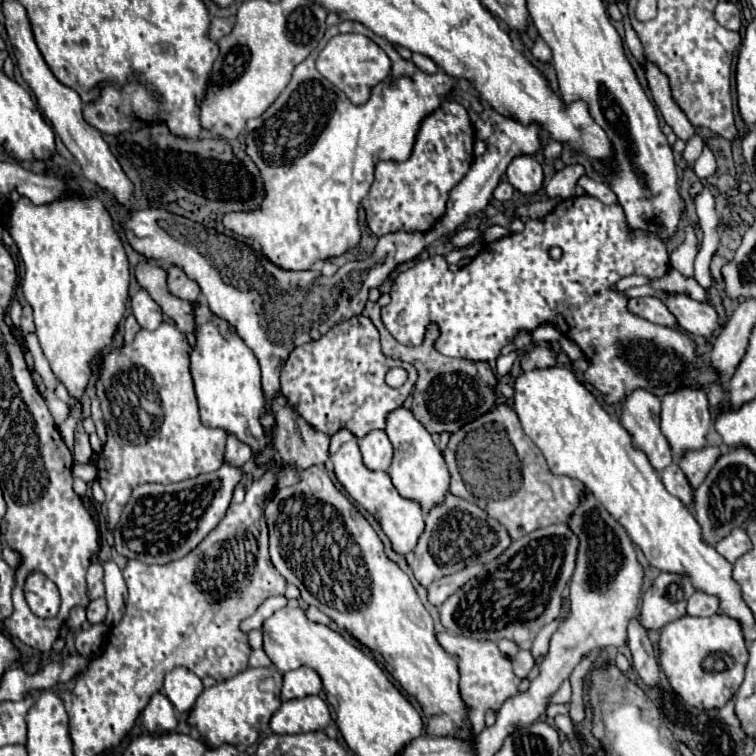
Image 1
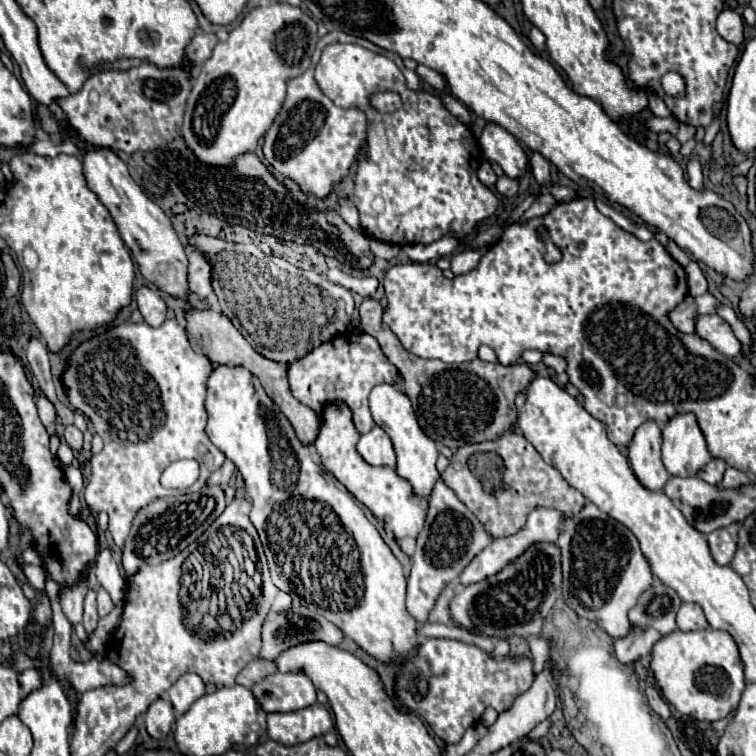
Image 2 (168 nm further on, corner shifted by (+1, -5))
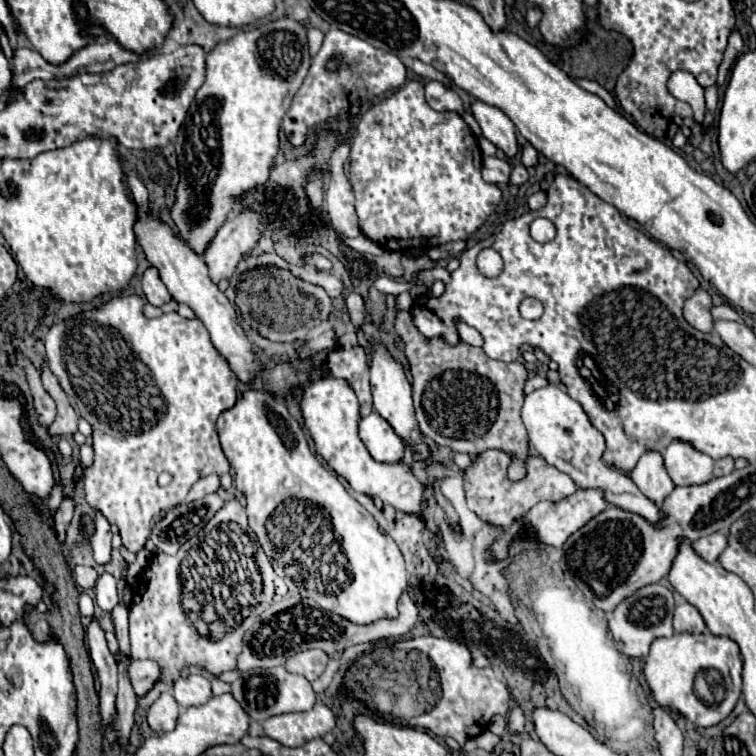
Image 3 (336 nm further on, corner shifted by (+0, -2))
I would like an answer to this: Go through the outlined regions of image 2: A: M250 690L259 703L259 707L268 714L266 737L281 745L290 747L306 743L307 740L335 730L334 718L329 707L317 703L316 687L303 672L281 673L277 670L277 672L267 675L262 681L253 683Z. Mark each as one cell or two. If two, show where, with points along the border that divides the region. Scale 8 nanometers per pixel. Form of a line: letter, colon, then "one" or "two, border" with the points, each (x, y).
A: two, border (316, 704), (310, 704), (299, 710), (271, 712), (268, 714)

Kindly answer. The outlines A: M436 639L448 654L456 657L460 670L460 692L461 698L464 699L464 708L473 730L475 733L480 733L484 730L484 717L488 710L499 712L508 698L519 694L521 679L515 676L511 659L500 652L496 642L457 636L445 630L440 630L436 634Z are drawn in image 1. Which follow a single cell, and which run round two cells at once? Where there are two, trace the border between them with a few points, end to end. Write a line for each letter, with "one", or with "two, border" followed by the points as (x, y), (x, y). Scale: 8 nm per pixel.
A: one

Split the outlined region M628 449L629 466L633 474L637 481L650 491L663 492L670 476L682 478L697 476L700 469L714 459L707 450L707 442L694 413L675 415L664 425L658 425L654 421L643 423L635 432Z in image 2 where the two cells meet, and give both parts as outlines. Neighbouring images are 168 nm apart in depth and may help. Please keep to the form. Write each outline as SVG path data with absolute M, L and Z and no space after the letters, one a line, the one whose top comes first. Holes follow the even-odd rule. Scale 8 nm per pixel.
M694 413L675 415L662 428L662 463L670 476L693 477L712 457Z
M654 421L639 426L628 447L629 466L637 481L650 491L663 492L670 479L662 463L662 428Z

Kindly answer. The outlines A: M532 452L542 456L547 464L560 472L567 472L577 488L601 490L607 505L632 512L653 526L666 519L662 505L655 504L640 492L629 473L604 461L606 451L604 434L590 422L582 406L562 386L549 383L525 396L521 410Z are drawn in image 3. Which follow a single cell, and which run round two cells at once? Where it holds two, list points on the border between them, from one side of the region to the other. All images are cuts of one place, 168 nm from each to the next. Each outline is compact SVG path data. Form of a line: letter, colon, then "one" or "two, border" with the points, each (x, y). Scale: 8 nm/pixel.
A: one

